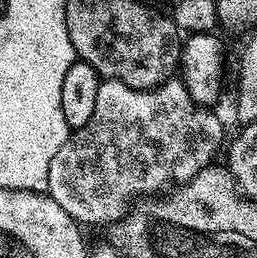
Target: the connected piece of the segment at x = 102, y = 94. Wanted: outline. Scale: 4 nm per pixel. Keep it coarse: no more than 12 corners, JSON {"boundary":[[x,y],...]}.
{"boundary":[[171,78],[103,79],[46,166],[79,225],[211,167],[222,120]]}

